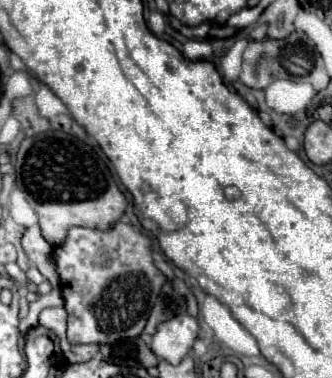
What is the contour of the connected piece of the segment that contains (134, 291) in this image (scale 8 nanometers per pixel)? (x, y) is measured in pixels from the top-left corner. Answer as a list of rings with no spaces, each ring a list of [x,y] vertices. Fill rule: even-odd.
[[[121,221],[107,231],[71,227],[65,241],[53,247],[51,261],[61,279],[59,285],[67,309],[67,341],[71,345],[101,345],[141,335],[165,283],[165,275],[153,265],[151,239],[147,235]]]

